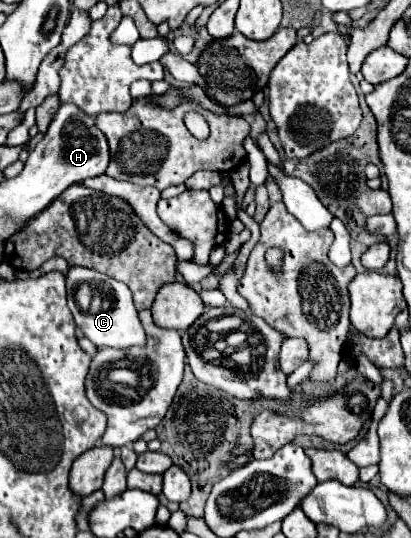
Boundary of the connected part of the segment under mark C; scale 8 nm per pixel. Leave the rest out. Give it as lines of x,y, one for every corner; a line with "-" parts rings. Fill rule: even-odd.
71,266
67,270
65,284
67,284
69,310
75,318
75,324
95,346
111,346
111,348
129,348
133,344
145,346
145,330
139,322
131,290
127,288
127,284
81,266
-
81,298
83,300
91,298
91,300
89,304
81,304

